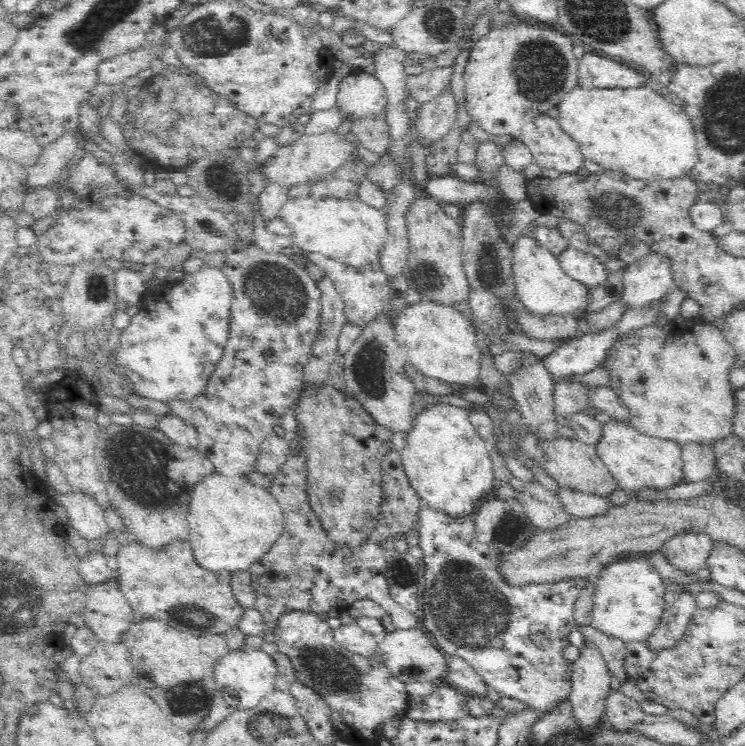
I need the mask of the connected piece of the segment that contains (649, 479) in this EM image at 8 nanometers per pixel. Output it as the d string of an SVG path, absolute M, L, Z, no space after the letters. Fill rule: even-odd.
M622 421L603 424L603 436L597 445L597 456L616 479L617 486L634 493L638 490L662 492L684 481L682 449L676 441L647 436Z

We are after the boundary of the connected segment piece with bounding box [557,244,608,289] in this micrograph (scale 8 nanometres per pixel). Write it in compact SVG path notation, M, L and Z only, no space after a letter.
M568 244L557 257L567 275L588 285L589 289L596 288L596 285L608 278L608 271L605 270L603 263L591 253L581 251Z

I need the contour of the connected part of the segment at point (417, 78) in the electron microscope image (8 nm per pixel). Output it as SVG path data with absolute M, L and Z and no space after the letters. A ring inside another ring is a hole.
M440 66L433 69L425 69L416 75L405 75L405 87L410 96L417 102L426 104L427 100L439 95L440 91L450 87L450 81L454 72L453 66Z

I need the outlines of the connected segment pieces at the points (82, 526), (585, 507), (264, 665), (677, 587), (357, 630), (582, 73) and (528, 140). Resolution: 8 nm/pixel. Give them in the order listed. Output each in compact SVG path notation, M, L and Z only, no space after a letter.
M80 494L55 495L58 502L68 510L70 526L76 529L81 538L88 541L104 539L110 532L106 523L105 509L100 508L90 496Z
M560 487L556 495L570 517L596 516L604 513L611 504L608 497L586 494L568 487Z
M244 644L241 648L222 656L214 668L214 676L216 676L214 706L208 718L202 722L202 728L212 730L234 710L254 708L271 690L275 689L277 674L278 669L272 655L262 649L254 650Z
M666 582L665 586L665 607L660 624L647 640L647 647L652 652L668 650L668 648L678 646L678 642L684 638L686 628L688 628L688 624L690 620L692 620L692 616L694 616L694 612L697 609L694 594L688 592L684 588L684 585Z
M356 622L334 629L333 635L334 640L350 652L366 658L372 658L376 654L379 640L373 634L364 632Z
M587 49L587 53L579 59L578 85L590 88L638 88L648 82L646 74L620 61L610 60Z
M547 114L526 122L519 139L528 146L535 163L542 168L575 174L584 166L585 158L579 144L562 130L557 119Z

